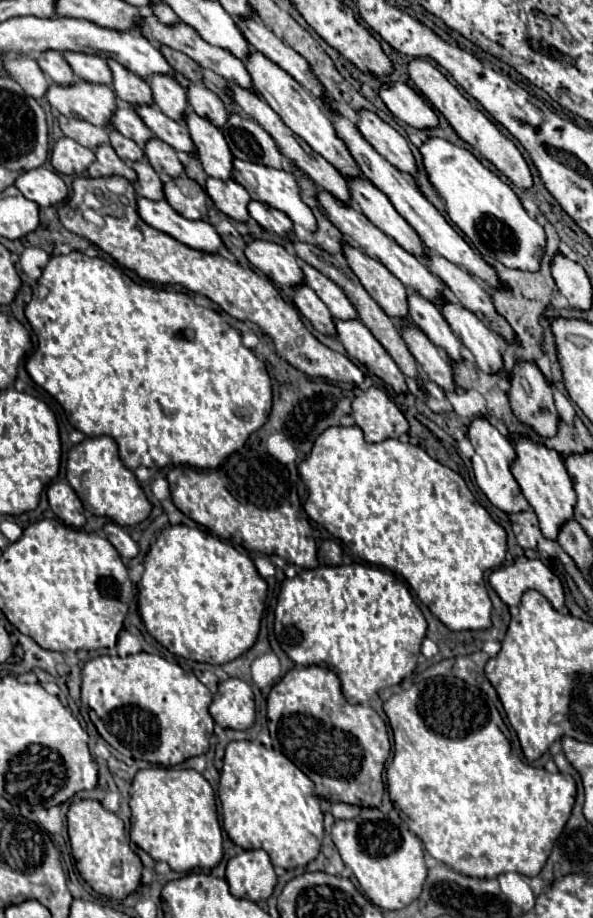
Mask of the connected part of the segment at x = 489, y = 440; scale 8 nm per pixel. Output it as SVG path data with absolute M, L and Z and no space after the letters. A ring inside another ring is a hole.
M475 417L467 429L467 437L471 441L471 445L475 447L475 455L473 455L473 473L475 473L475 481L479 485L479 489L487 495L487 499L499 507L505 513L519 513L529 509L529 501L525 501L525 495L521 493L519 483L515 481L515 477L509 471L509 463L515 457L515 451L509 443L507 437L503 437L487 419L483 417Z

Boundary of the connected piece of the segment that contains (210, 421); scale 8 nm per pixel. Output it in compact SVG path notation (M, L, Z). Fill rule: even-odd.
M73 251L67 255L53 255L33 289L33 299L25 307L25 315L27 315L27 321L33 329L33 333L37 335L37 349L31 355L31 361L27 359L27 365L25 365L31 379L61 403L61 407L67 413L69 423L75 429L79 429L87 437L111 435L119 445L121 461L131 471L135 471L139 465L145 465L149 469L163 469L167 465L191 465L191 467L199 467L199 469L215 469L225 457L239 451L245 445L245 441L249 439L249 435L255 433L257 429L261 429L269 417L271 377L267 373L265 363L261 359L257 359L253 355L253 351L241 343L241 333L237 329L233 329L217 311L195 305L195 301L189 295L135 283L129 275L125 275L121 269L113 267L105 259L87 257L85 253L79 253L79 251ZM41 287L45 287L49 291L45 297L41 297L37 293L37 291L41 291Z

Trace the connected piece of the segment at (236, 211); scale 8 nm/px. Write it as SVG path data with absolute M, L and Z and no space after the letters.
M207 177L207 193L217 205L217 209L237 221L247 221L247 203L249 203L249 193L233 179L221 181L215 177Z

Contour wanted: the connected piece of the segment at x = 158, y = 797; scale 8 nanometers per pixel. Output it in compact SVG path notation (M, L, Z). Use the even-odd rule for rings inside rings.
M151 767L133 779L131 841L155 861L165 861L173 871L211 869L223 857L223 837L217 819L215 795L209 781L195 769Z

